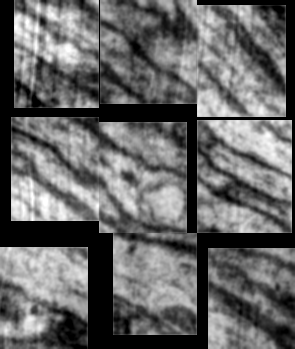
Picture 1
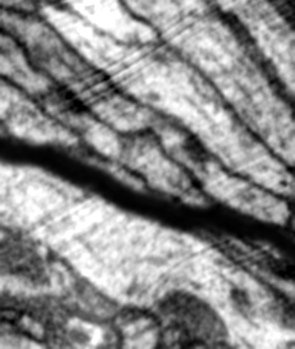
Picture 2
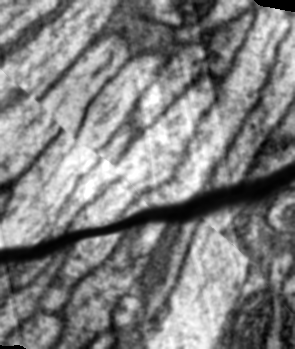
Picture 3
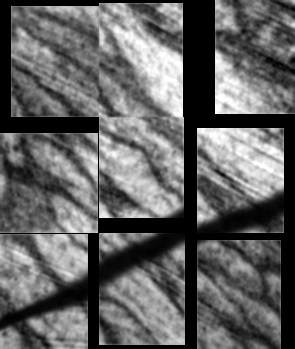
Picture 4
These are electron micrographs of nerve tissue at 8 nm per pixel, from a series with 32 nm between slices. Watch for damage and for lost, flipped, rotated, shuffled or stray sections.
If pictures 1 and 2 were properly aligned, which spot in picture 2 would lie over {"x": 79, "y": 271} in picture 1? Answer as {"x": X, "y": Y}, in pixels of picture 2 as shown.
{"x": 101, "y": 223}

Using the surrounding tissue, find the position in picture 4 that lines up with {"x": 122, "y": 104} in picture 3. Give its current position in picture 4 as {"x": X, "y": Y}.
{"x": 86, "y": 222}

